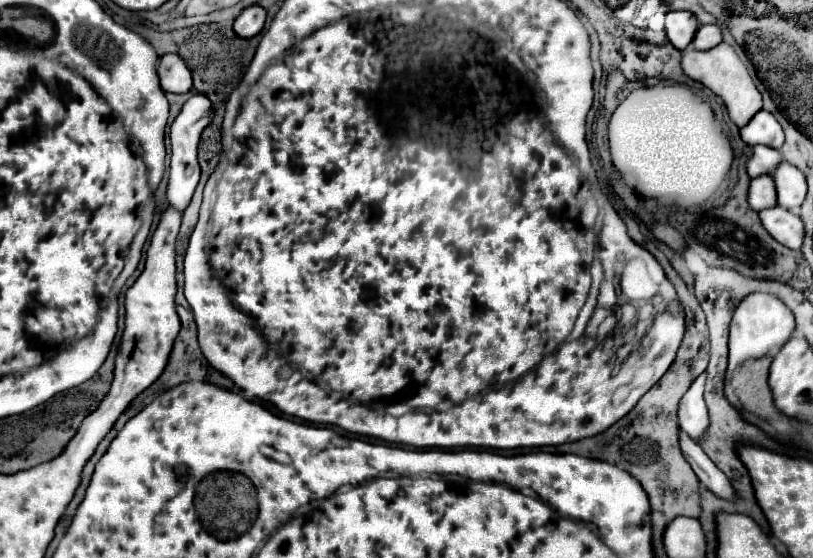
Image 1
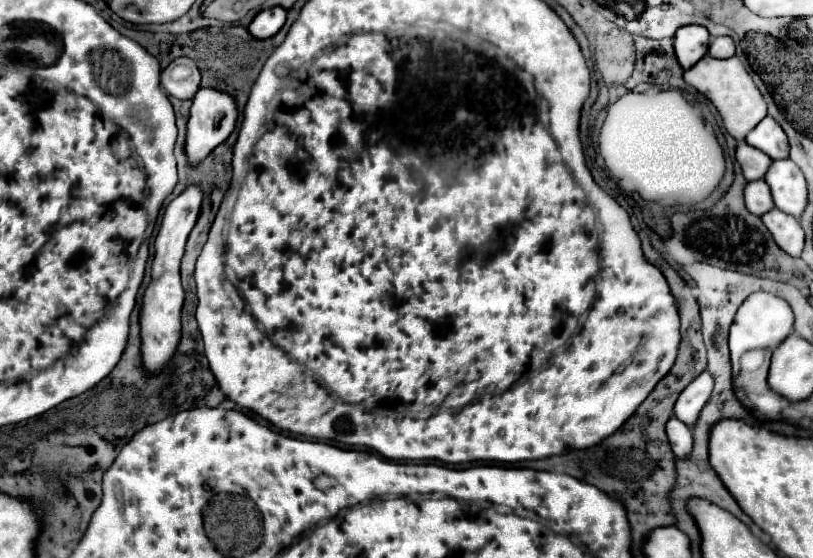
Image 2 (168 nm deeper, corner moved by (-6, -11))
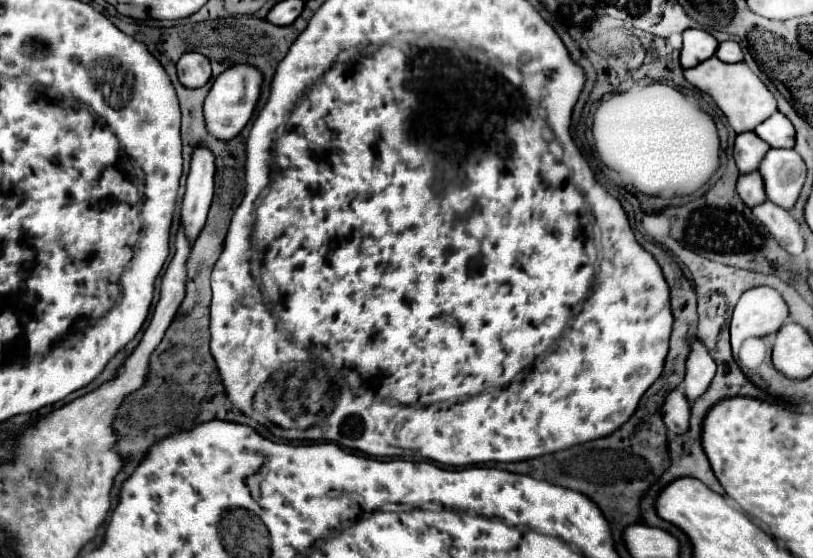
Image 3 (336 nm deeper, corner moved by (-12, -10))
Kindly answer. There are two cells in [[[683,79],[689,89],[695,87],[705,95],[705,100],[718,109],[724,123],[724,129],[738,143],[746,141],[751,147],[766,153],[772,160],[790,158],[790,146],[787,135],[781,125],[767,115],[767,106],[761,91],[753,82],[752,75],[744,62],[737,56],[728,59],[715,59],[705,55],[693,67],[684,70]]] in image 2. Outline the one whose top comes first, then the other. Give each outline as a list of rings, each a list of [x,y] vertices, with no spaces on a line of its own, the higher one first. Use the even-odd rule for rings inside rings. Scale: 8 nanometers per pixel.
[[[705,55],[693,67],[684,70],[683,79],[689,89],[695,87],[699,93],[705,95],[705,100],[713,103],[718,109],[724,123],[724,129],[729,132],[738,143],[746,140],[749,131],[767,115],[767,106],[761,91],[753,82],[752,75],[744,62],[737,56],[728,59],[715,59]]]
[[[769,115],[749,131],[746,143],[766,153],[772,160],[790,158],[790,146],[787,135],[781,125]]]

